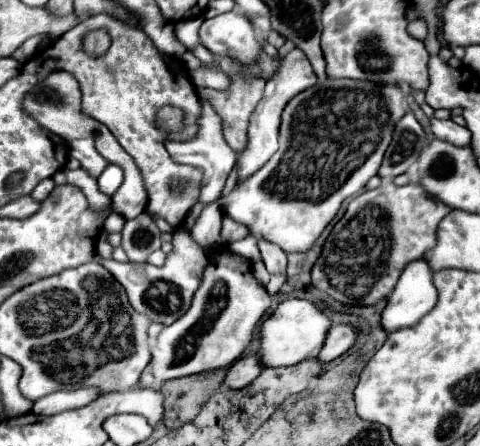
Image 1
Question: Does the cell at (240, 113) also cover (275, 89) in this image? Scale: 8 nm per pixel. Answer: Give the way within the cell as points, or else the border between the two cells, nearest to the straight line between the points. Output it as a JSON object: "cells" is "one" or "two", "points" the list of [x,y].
{"cells":"two","points":[[238,156],[242,155],[248,147],[247,129],[249,121],[258,102],[262,99],[265,81]]}

